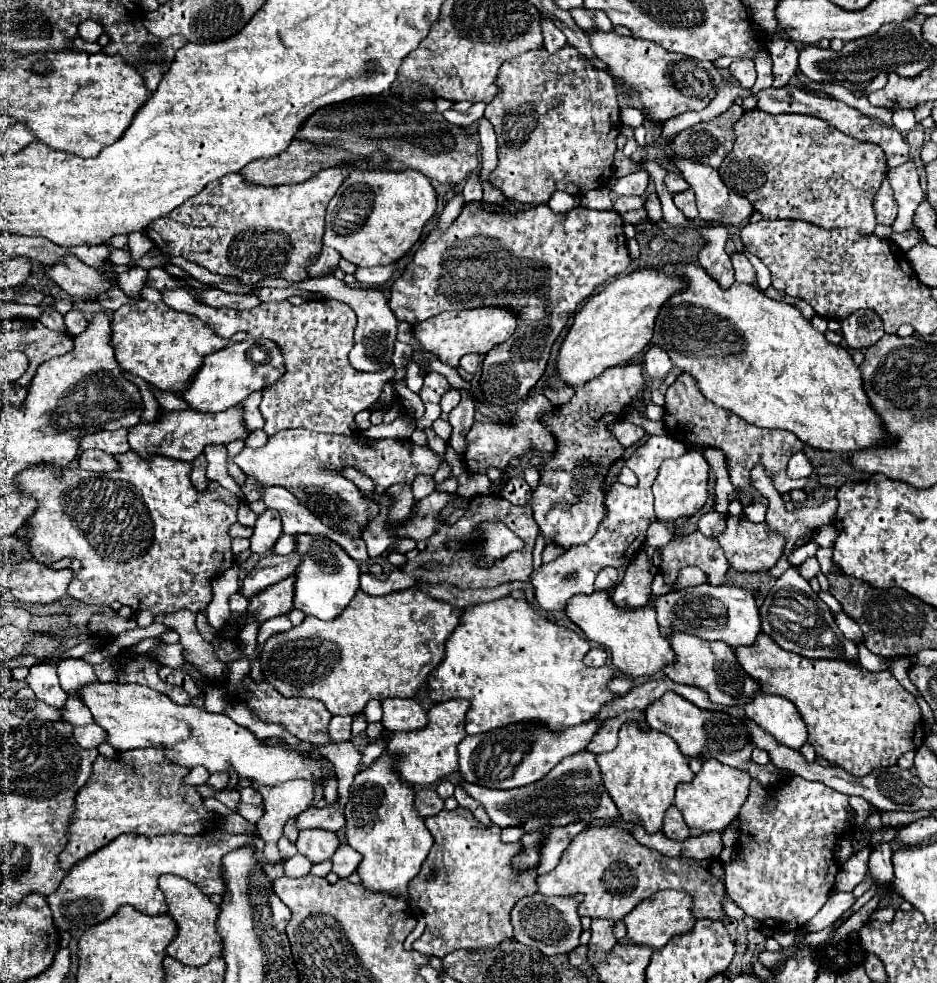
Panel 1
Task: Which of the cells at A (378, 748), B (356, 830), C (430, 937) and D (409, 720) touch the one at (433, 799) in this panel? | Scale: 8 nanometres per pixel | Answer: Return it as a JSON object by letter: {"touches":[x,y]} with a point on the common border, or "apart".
{"A":"apart","B":{"touches":[415,808]},"C":{"touches":[434,815]},"D":"apart"}

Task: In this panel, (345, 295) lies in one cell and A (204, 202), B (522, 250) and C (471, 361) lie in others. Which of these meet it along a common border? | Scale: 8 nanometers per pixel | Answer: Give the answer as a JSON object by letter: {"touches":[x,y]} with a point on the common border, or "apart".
{"A":{"touches":[283,279]},"B":{"touches":[392,310]},"C":"apart"}

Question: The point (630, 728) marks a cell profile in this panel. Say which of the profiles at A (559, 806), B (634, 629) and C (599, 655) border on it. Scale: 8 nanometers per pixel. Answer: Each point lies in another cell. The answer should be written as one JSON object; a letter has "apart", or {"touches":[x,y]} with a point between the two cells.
{"A":{"touches":[605,787]},"B":"apart","C":"apart"}

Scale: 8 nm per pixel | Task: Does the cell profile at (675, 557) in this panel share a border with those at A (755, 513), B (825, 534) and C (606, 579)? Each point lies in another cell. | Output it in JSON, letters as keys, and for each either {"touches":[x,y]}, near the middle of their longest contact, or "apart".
{"A":"apart","B":"apart","C":"apart"}

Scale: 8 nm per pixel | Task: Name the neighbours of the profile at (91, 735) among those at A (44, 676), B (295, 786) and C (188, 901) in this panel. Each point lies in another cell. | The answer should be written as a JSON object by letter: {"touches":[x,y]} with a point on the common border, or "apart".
{"A":"apart","B":{"touches":[102,729]},"C":"apart"}

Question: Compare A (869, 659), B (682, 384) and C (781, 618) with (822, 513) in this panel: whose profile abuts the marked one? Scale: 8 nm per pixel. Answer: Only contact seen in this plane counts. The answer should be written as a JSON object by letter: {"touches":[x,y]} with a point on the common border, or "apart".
{"A":"apart","B":{"touches":[763,469]},"C":{"touches":[784,571]}}

